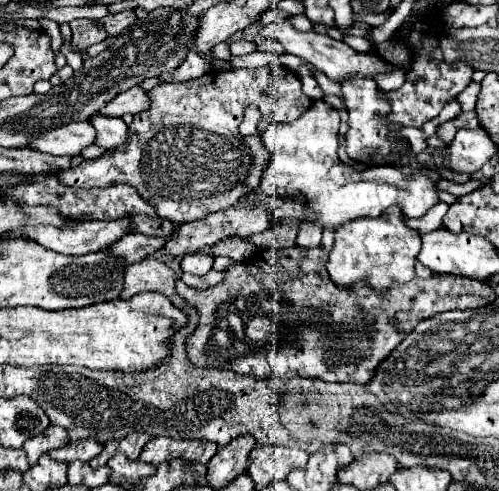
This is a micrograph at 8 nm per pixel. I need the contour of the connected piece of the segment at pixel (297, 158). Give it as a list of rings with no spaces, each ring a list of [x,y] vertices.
[[[313,101],[311,109],[291,123],[271,123],[263,132],[263,143],[270,152],[271,163],[261,175],[259,187],[253,193],[243,195],[235,207],[257,209],[269,197],[281,195],[283,199],[305,197],[303,217],[285,217],[273,221],[273,225],[299,225],[303,219],[315,219],[323,229],[337,229],[355,219],[377,219],[387,207],[401,207],[407,217],[423,217],[431,207],[439,203],[437,183],[423,171],[405,175],[393,165],[369,167],[355,171],[338,157],[339,113],[325,101]]]

